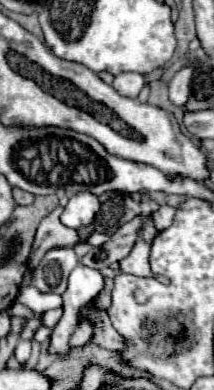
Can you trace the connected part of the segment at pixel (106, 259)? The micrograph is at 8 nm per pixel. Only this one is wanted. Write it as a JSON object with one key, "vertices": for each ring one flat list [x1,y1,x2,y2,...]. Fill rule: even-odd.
{"vertices":[[137,218,131,222,125,222,115,234,111,234,109,242,105,242,99,248,91,248,91,252,85,258,81,258,81,264,95,268,95,270,101,270,113,262,123,260,131,252,131,248,135,246,135,242,139,240,137,230,139,230]]}

